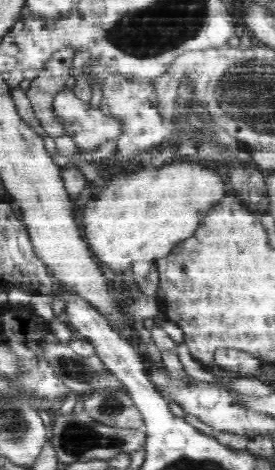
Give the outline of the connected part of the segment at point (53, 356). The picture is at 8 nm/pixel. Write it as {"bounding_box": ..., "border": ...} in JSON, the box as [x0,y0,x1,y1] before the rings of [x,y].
{"bounding_box":[44,341,125,395],"border":[[[56,341],[44,347],[44,360],[51,366],[53,373],[73,391],[87,395],[105,388],[125,390],[124,383],[104,366],[100,357],[93,354],[82,357],[73,352],[69,344]]]}

